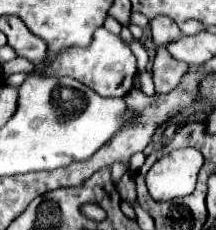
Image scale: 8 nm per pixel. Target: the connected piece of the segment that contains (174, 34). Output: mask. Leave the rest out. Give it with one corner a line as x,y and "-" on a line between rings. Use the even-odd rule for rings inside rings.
155,17
149,23
149,27
151,27
151,35
153,35
155,45
165,45
165,43
169,45
169,43
173,43
173,41
177,41
181,37
179,27
167,17

